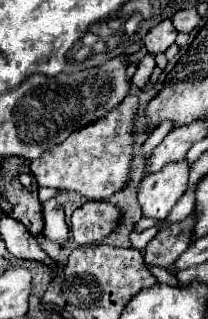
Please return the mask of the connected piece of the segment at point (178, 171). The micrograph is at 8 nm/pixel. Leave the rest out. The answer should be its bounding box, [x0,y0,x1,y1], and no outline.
[139,159,189,219]

